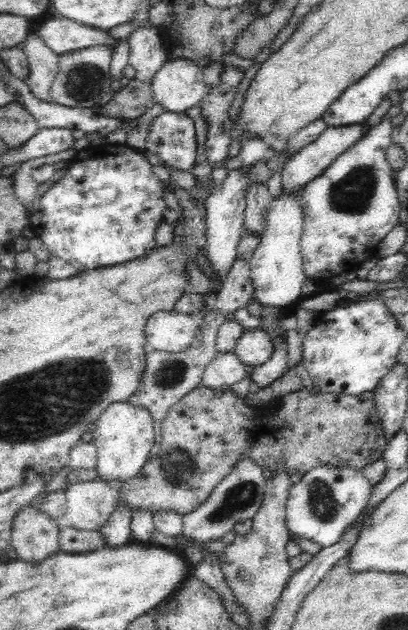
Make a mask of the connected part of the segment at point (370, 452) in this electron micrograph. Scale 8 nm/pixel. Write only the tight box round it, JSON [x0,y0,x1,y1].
[115,384,388,514]

